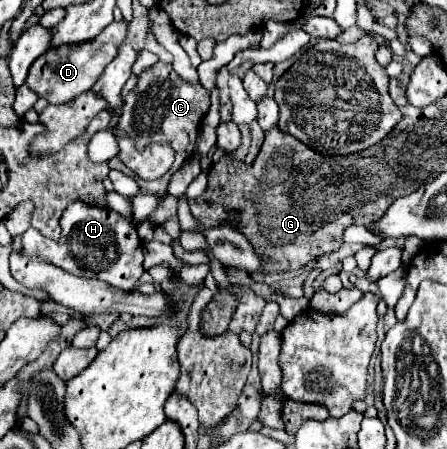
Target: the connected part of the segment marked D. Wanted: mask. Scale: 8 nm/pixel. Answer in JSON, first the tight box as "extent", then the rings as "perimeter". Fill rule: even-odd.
{"extent":[25,20,129,104],"perimeter":[[[121,20],[121,22],[111,22],[111,26],[107,26],[91,42],[79,42],[79,46],[59,46],[59,50],[49,48],[31,64],[31,70],[25,82],[33,92],[37,92],[49,104],[69,102],[75,96],[93,88],[93,84],[97,82],[105,66],[117,56],[117,50],[127,38],[127,34],[129,34],[129,24]]]}

